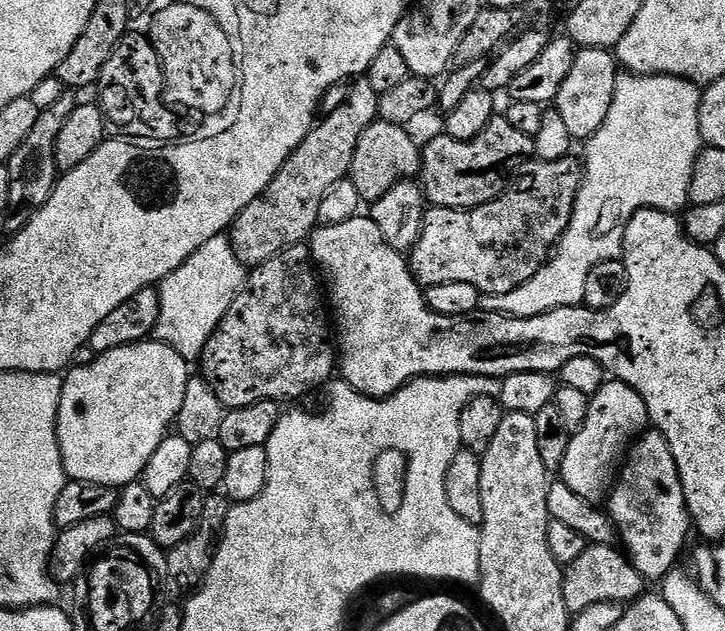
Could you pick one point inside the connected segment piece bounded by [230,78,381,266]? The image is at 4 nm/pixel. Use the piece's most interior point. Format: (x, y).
(286, 213)

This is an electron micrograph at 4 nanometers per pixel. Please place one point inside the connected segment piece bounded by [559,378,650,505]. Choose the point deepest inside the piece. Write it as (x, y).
(616, 415)

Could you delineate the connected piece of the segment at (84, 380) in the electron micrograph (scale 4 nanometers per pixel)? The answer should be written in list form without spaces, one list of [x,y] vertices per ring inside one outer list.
[[[155,338],[99,353],[90,365],[73,367],[63,377],[62,398],[56,419],[56,437],[60,443],[65,477],[117,490],[125,484],[137,483],[144,475],[146,462],[150,462],[150,454],[154,454],[165,436],[169,435],[176,423],[178,410],[182,410],[182,397],[186,395],[190,379],[188,368],[189,361],[183,360],[170,346],[161,344]]]

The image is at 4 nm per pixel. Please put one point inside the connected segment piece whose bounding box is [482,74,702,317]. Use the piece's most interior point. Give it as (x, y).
(643, 156)

